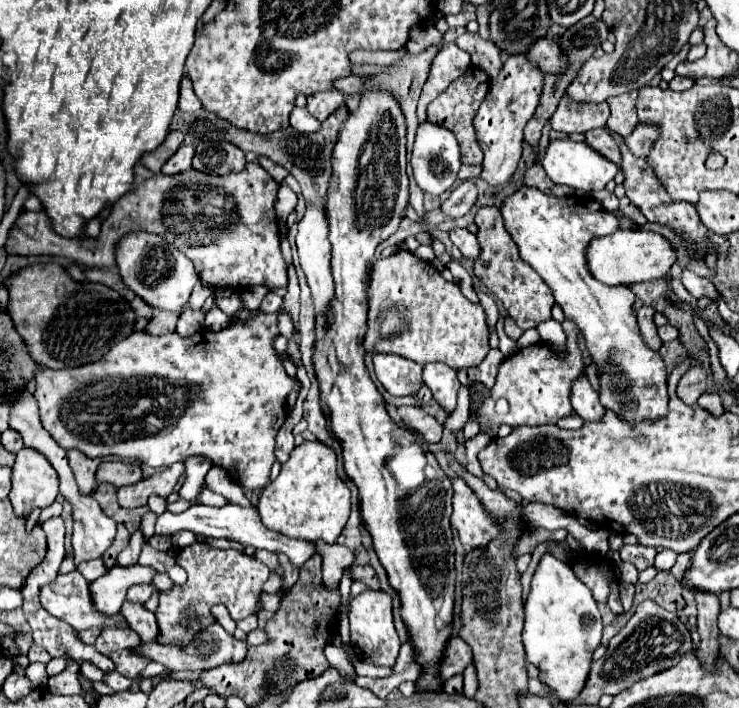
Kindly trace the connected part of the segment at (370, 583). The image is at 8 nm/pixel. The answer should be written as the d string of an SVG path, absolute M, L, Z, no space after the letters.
M356 566L356 568L350 568L350 572L352 572L352 578L362 580L368 588L380 588L378 576L372 566Z

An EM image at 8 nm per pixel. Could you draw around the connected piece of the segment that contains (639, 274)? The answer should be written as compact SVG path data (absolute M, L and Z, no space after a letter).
M618 230L610 236L596 238L590 242L588 252L588 268L604 284L634 284L662 278L670 272L672 264L678 260L676 248L658 232L644 230Z

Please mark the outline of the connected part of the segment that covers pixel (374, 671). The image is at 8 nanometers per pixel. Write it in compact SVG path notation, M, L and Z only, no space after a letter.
M350 648L350 658L352 658L354 666L356 666L358 676L372 676L372 678L384 678L384 676L390 676L390 668L378 668L378 666L374 666L374 664L368 664L368 662L356 658L356 654L354 654L352 648Z

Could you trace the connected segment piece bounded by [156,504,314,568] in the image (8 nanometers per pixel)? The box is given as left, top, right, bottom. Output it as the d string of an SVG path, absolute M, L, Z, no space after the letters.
M226 504L222 508L190 506L182 514L172 514L172 512L166 510L164 514L158 516L158 520L156 520L156 534L172 536L172 534L176 534L180 530L190 530L194 534L212 536L212 538L228 538L228 540L236 540L240 544L250 544L254 548L266 548L270 552L284 552L296 568L300 568L314 554L312 542L292 540L292 538L286 538L284 534L274 534L272 530L266 530L266 526L262 526L260 516L258 516L258 512L254 508L244 508L244 506L236 506L236 504Z

